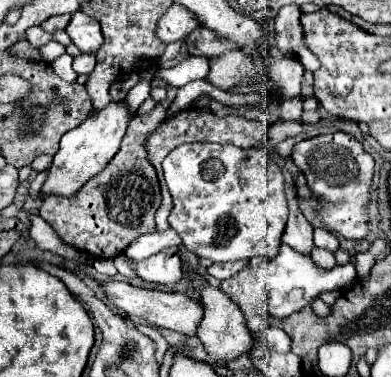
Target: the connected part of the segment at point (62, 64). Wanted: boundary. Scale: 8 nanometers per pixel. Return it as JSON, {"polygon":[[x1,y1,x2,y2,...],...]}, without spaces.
{"polygon":[[62,54,60,58,56,58,52,62,52,70,66,82,74,82,78,78,78,74,72,70,72,56,70,54]]}

